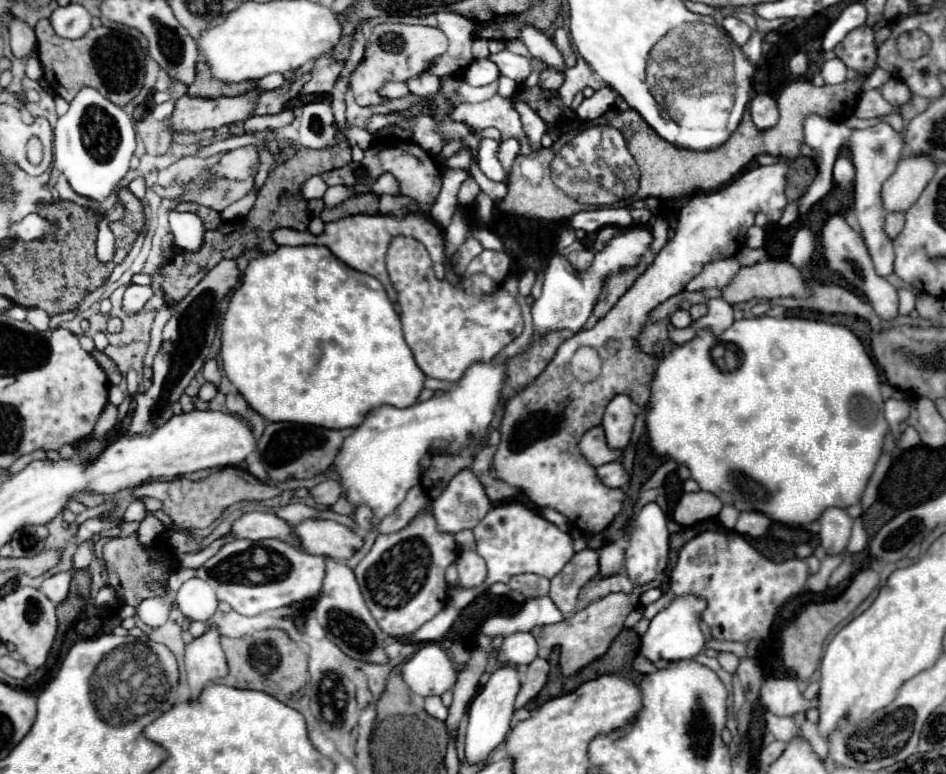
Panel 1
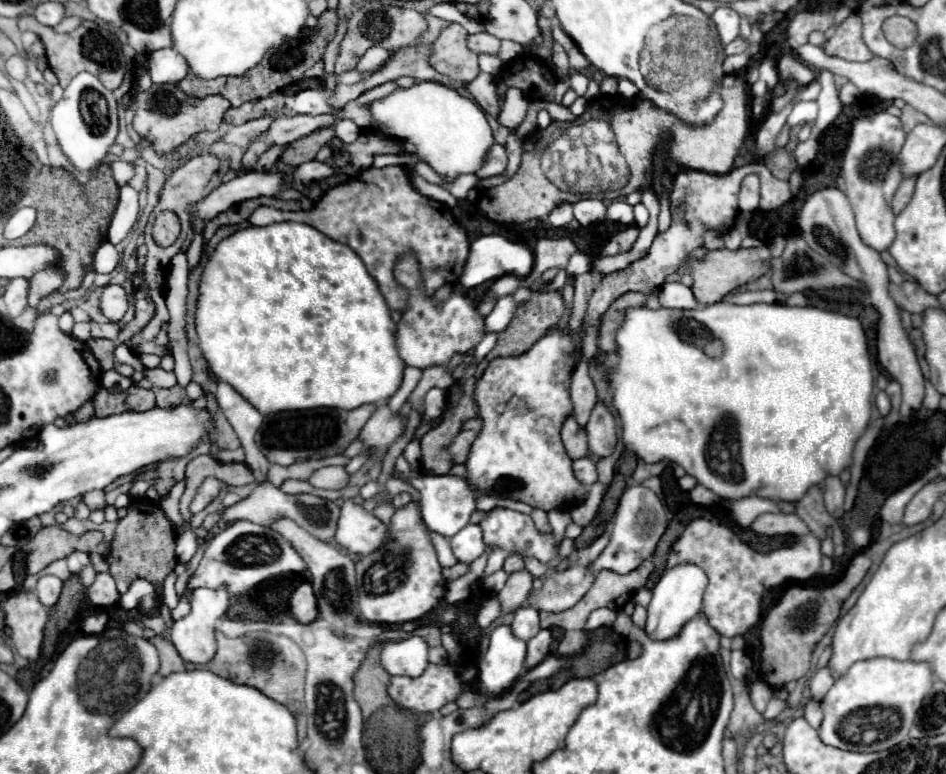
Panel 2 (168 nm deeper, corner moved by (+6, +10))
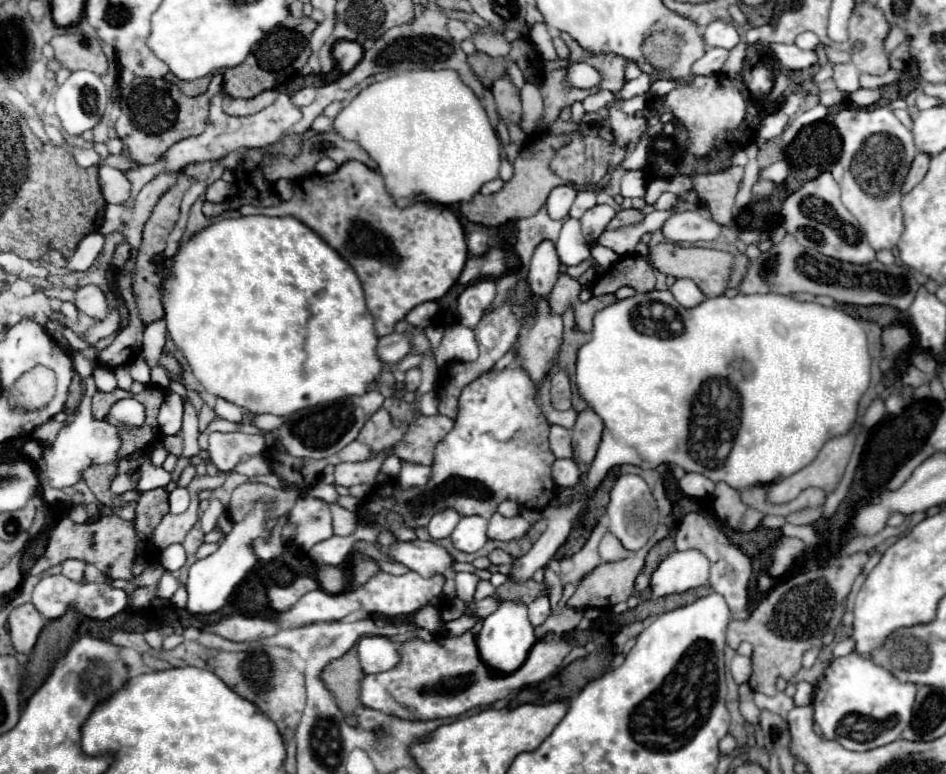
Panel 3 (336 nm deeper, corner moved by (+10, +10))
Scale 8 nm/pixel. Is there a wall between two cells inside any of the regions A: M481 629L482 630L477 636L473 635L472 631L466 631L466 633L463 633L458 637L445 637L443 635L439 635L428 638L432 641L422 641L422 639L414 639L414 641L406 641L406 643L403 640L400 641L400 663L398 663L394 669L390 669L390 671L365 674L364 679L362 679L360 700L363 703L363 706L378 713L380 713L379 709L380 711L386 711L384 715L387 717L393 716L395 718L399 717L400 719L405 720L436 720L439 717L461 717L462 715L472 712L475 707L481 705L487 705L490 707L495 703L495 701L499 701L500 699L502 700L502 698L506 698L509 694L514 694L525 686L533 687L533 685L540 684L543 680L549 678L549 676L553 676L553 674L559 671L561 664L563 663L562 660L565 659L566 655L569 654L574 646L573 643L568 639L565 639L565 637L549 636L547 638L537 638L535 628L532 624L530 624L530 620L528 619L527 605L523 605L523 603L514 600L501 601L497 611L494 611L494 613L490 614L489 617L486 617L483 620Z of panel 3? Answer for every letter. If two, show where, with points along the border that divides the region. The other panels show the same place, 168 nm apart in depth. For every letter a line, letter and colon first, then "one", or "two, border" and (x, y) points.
A: two, border (475, 636), (480, 659), (492, 670), (504, 674), (521, 664), (539, 638)

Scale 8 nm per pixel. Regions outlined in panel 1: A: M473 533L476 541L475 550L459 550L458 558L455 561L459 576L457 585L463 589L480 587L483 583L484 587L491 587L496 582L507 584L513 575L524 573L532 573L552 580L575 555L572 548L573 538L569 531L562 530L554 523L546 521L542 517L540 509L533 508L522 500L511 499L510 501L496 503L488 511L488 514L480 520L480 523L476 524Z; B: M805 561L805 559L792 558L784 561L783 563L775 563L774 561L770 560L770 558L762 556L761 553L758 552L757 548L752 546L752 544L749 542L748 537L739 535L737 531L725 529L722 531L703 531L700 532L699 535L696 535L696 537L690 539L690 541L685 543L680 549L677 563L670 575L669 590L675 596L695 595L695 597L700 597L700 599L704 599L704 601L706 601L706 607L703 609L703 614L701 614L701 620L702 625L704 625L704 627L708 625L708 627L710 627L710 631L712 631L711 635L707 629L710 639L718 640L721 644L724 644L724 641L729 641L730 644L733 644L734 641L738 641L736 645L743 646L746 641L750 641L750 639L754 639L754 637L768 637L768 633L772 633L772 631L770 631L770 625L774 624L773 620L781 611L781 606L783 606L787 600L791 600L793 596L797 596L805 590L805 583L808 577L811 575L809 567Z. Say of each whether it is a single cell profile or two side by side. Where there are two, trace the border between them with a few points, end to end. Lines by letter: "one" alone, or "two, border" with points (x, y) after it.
A: two, border (475, 550), (486, 566), (484, 582)
B: one

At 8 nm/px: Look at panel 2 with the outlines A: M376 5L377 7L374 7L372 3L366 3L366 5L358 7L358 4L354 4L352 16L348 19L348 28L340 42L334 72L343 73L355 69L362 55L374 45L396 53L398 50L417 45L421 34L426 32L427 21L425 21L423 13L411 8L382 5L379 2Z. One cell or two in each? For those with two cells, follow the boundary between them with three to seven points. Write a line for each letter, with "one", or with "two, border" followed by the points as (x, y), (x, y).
A: one

